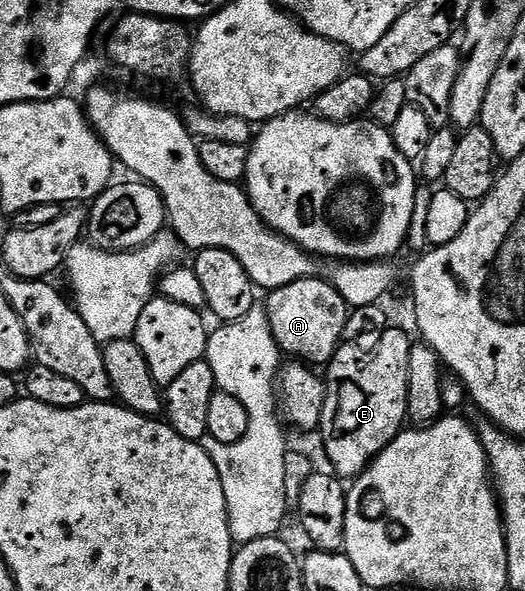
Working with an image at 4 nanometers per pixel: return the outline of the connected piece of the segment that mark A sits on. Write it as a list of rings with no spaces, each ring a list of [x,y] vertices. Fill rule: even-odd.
[[[318,277],[300,279],[296,283],[288,283],[288,287],[269,290],[265,294],[264,308],[268,315],[268,323],[272,323],[272,335],[276,339],[283,354],[292,356],[302,363],[309,363],[314,367],[325,367],[334,359],[346,336],[346,321],[350,318],[350,309],[346,300],[331,287],[329,281],[322,281]]]

